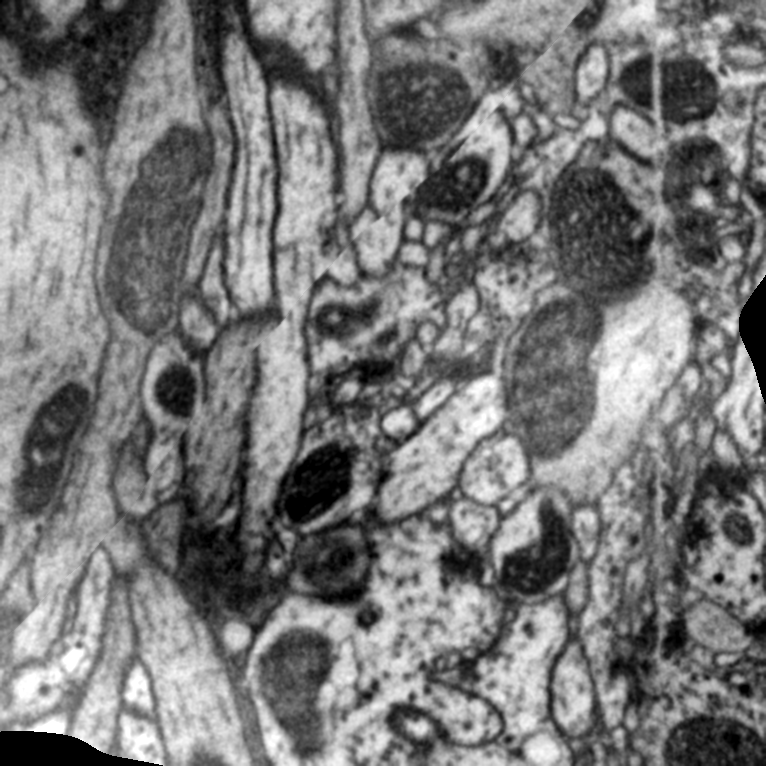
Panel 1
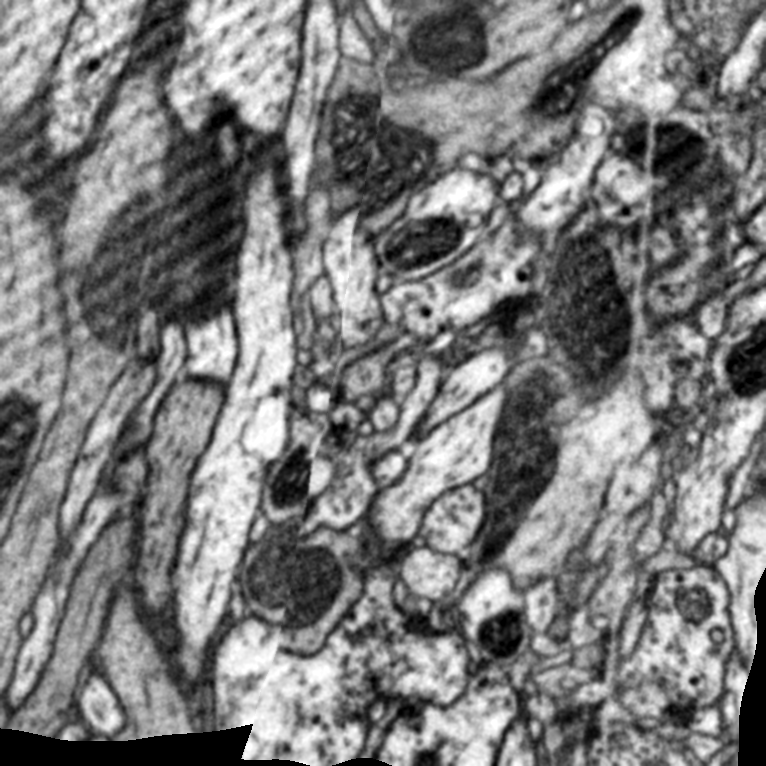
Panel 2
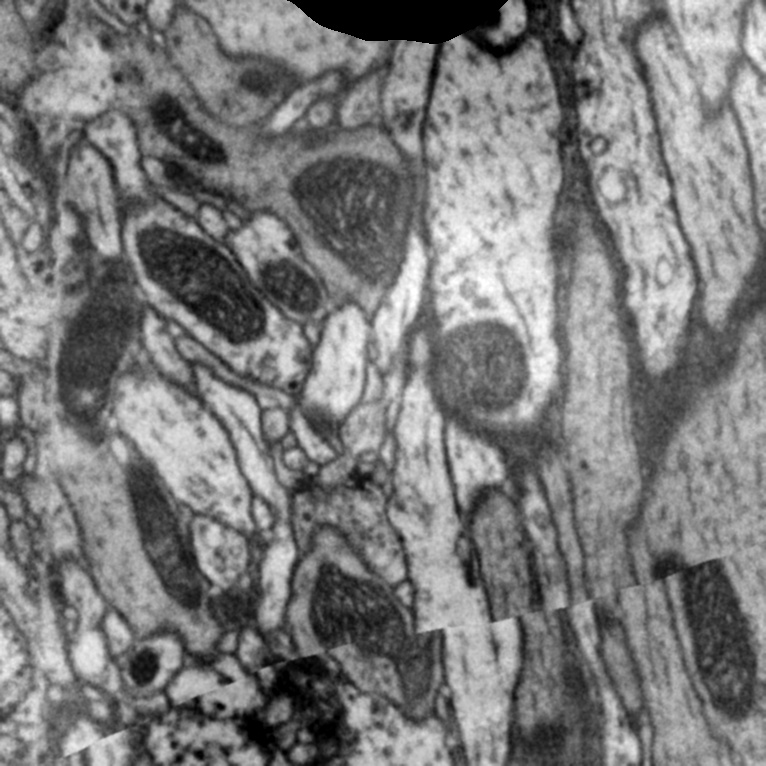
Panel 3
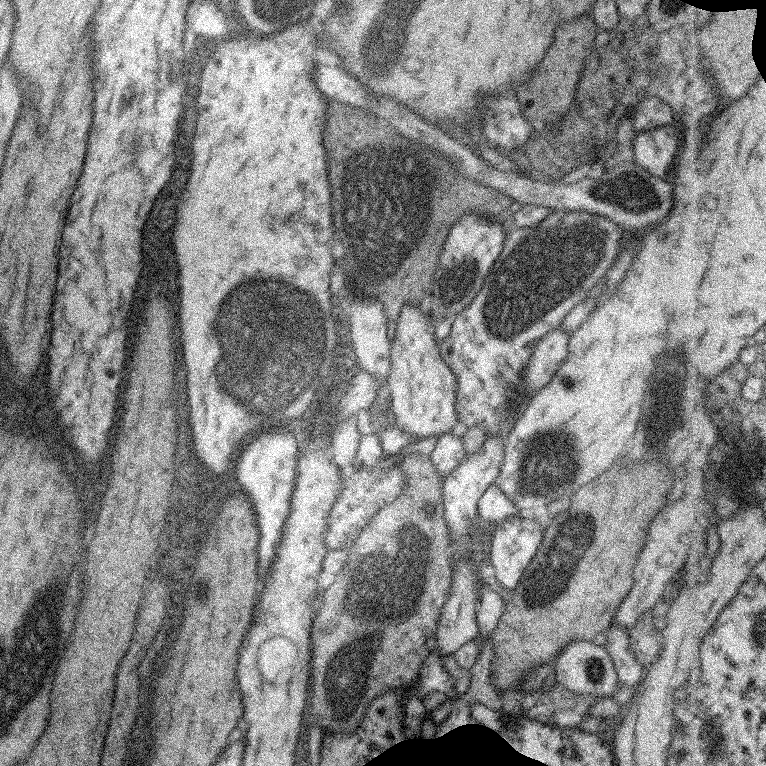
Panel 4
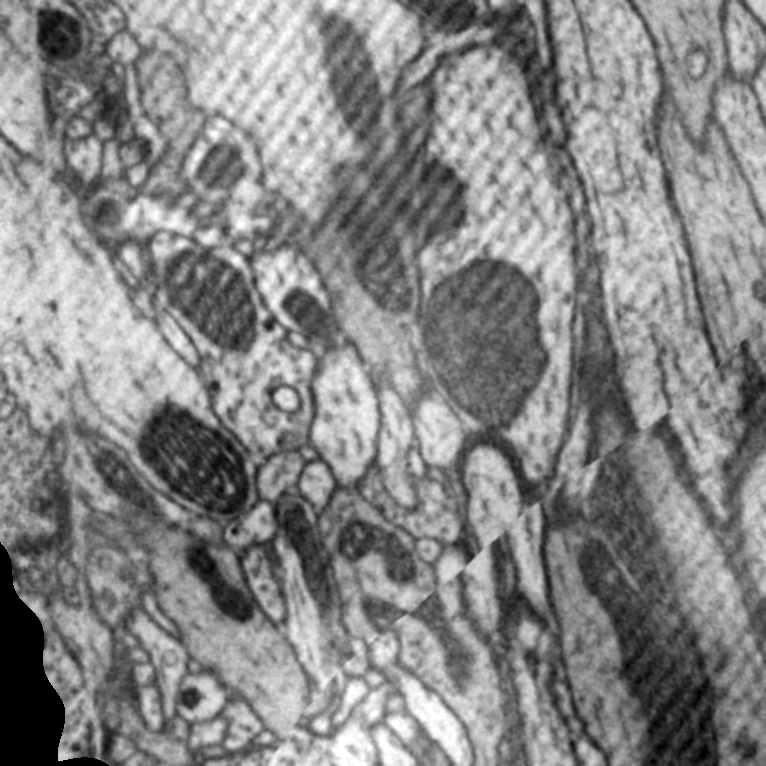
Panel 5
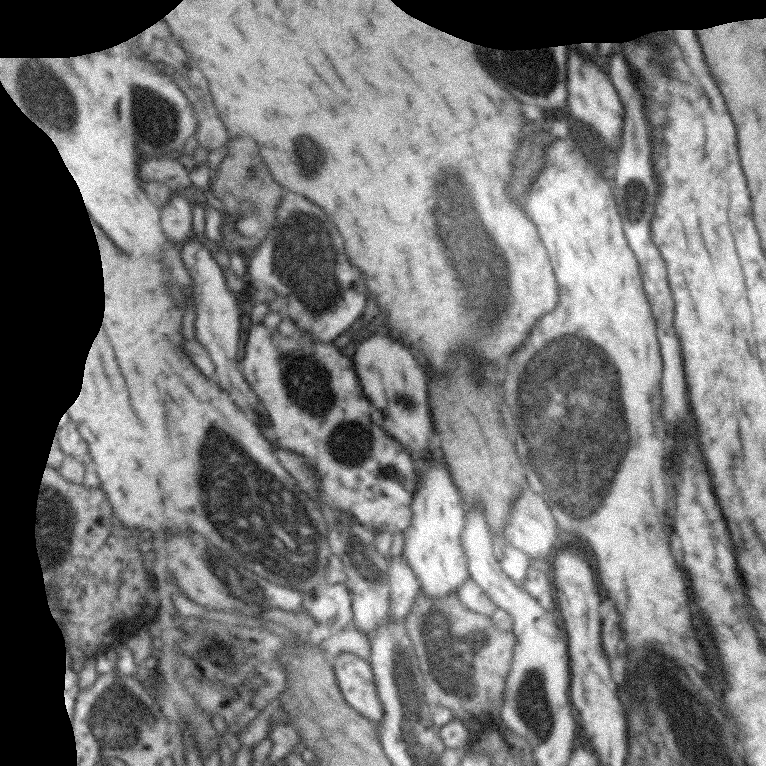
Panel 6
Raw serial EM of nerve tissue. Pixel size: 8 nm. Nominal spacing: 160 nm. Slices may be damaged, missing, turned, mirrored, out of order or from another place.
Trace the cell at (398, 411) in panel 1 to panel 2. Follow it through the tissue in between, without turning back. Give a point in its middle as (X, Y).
(387, 470)

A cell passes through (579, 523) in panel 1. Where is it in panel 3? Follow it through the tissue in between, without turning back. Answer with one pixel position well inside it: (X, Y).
(121, 635)

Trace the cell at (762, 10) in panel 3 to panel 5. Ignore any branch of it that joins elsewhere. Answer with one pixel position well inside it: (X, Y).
(747, 42)

